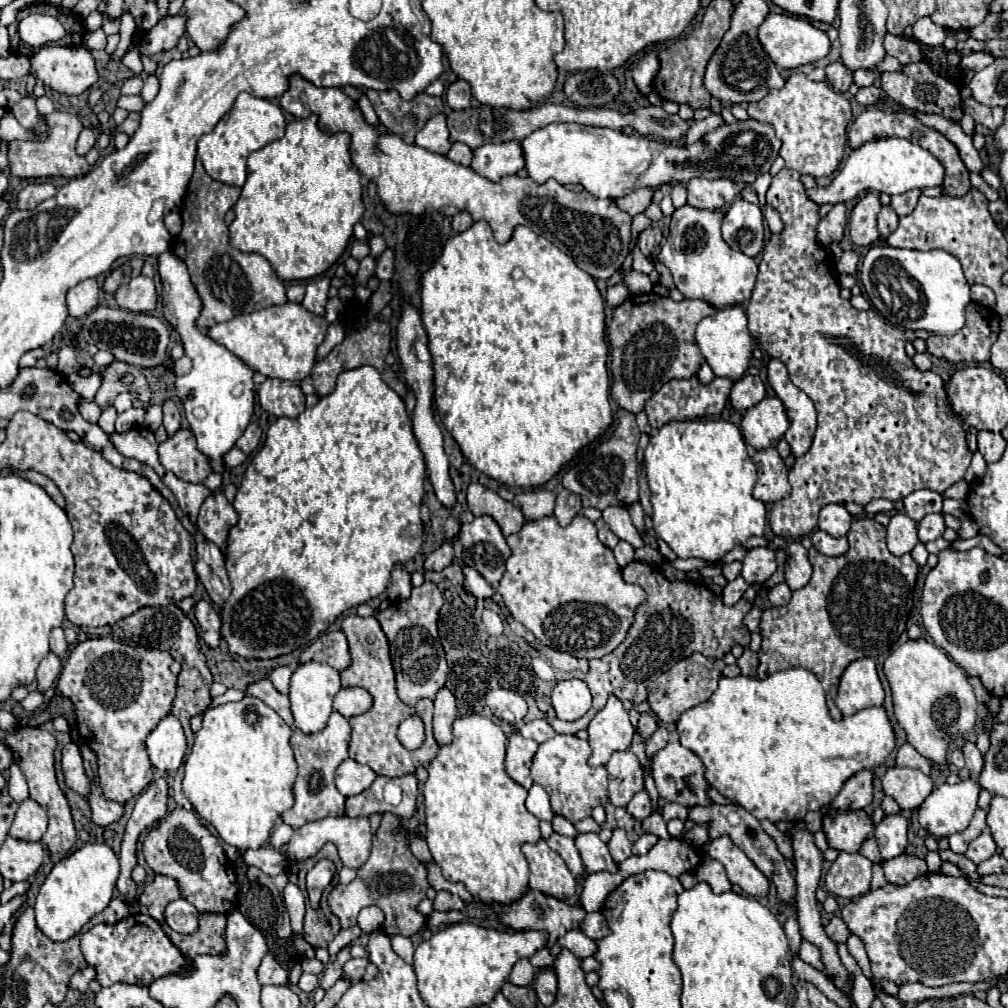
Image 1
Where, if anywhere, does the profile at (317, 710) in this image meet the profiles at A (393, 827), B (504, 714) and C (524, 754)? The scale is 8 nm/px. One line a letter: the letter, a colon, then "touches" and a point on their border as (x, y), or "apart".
A: apart
B: apart
C: apart

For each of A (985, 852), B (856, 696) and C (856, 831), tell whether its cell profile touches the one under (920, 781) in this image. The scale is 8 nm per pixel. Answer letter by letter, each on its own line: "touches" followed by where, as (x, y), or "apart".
A: apart
B: apart
C: apart

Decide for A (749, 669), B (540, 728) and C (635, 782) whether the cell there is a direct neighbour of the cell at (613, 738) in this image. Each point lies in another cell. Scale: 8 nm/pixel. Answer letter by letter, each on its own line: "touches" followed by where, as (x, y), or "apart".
A: apart
B: apart
C: touches (615, 752)

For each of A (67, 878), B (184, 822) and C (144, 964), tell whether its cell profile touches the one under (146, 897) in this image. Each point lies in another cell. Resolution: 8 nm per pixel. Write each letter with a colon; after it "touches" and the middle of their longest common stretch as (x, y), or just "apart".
A: apart
B: touches (174, 880)
C: touches (150, 916)

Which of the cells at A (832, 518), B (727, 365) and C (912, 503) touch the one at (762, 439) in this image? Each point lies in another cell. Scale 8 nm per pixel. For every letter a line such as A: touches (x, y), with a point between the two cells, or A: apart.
A: apart
B: apart
C: apart

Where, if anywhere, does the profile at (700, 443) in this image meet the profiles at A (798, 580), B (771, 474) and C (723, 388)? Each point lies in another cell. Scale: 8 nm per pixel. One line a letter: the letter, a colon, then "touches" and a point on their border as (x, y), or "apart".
A: apart
B: touches (756, 480)
C: touches (681, 420)

